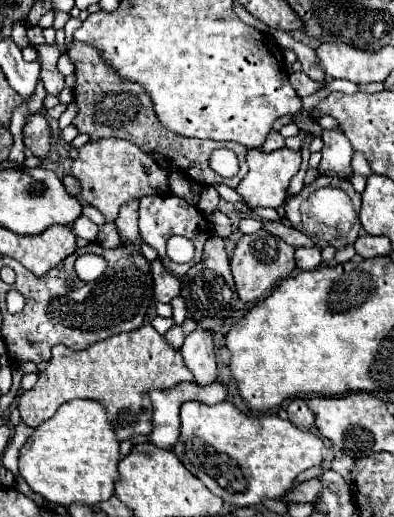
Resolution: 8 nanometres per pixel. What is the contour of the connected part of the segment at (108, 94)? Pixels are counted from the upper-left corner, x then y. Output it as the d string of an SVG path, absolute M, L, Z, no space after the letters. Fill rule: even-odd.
M72 42L72 46L68 48L68 56L74 64L74 76L76 76L76 84L74 84L74 102L78 106L78 114L72 120L72 126L80 132L80 134L88 134L90 140L100 140L100 138L124 138L134 142L136 146L144 148L144 150L158 150L160 154L164 154L168 160L176 162L178 168L192 180L208 186L214 182L226 184L230 188L236 188L236 182L240 182L246 172L246 146L240 144L232 144L232 142L214 142L214 140L198 140L198 138L186 138L180 136L176 132L170 132L168 128L164 128L154 112L152 112L152 102L148 98L148 94L144 92L144 88L140 88L138 84L132 84L124 78L120 78L116 72L112 72L112 68L108 68L108 64L104 64L104 60L100 58L100 54L84 42ZM216 148L230 148L234 150L234 154L238 156L240 162L240 170L234 178L224 178L220 174L216 174L210 168L210 154Z

